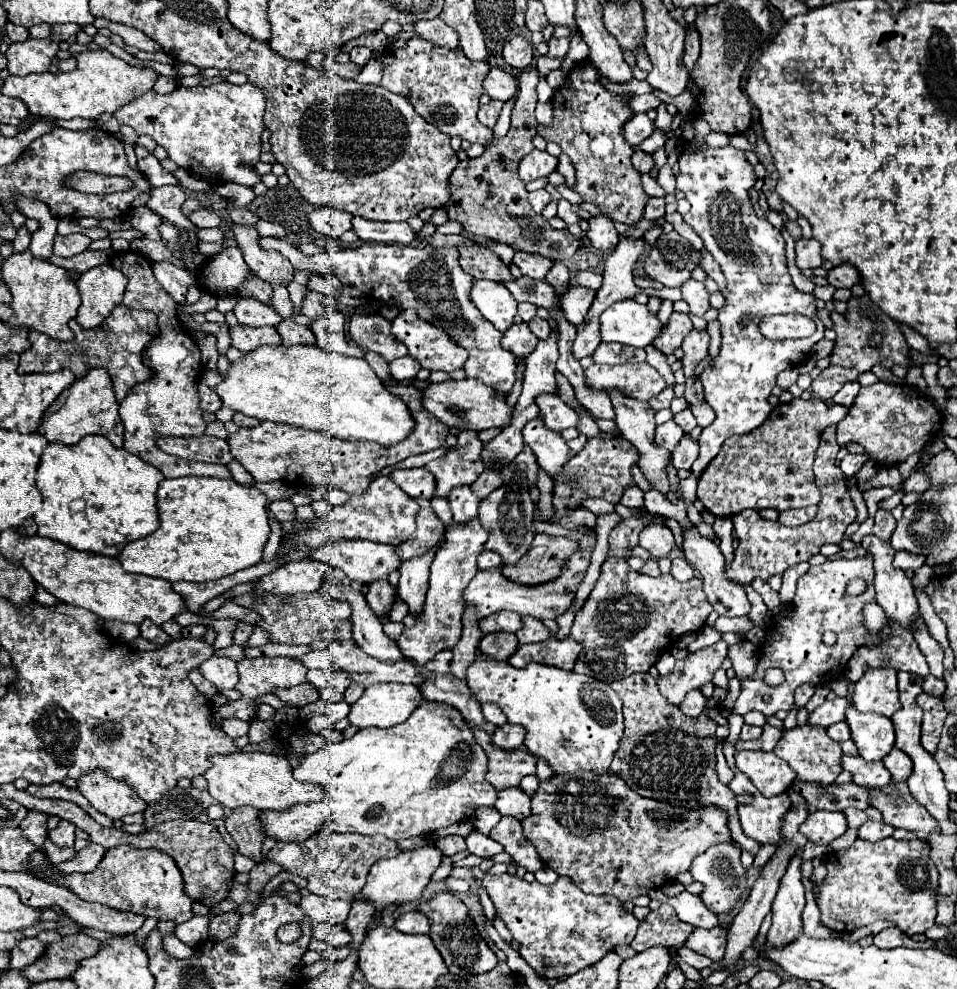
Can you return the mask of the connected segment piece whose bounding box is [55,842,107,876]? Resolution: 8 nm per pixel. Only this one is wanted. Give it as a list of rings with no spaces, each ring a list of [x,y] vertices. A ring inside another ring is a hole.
[[[91,842],[87,848],[83,848],[81,852],[77,852],[73,860],[67,860],[63,864],[57,864],[55,870],[59,874],[63,874],[63,876],[65,874],[73,874],[73,872],[81,872],[81,874],[83,872],[93,872],[97,868],[97,864],[101,862],[101,858],[105,856],[105,852],[107,850],[103,846]]]

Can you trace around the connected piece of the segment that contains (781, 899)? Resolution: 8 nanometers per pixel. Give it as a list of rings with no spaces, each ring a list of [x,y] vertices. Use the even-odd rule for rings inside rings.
[[[797,852],[779,882],[771,914],[773,924],[767,932],[769,948],[783,948],[801,934],[801,912],[805,908],[805,890],[801,884],[801,852]]]

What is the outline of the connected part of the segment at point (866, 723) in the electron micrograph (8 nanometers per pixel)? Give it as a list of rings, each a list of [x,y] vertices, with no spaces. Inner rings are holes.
[[[853,706],[845,710],[845,722],[851,728],[859,756],[865,760],[883,760],[883,756],[895,746],[895,730],[887,716],[877,712],[857,712]]]

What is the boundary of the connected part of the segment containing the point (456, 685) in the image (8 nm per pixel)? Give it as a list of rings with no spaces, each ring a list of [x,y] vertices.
[[[447,674],[447,676],[443,676],[443,680],[423,682],[419,686],[419,690],[421,690],[421,694],[423,694],[425,700],[443,702],[443,704],[453,706],[453,708],[457,708],[463,714],[463,718],[467,718],[467,722],[473,728],[483,728],[489,734],[493,734],[495,726],[489,724],[483,718],[483,712],[477,708],[477,700],[473,698],[473,692],[469,690],[469,686],[467,686],[465,680],[457,680],[455,676]]]

